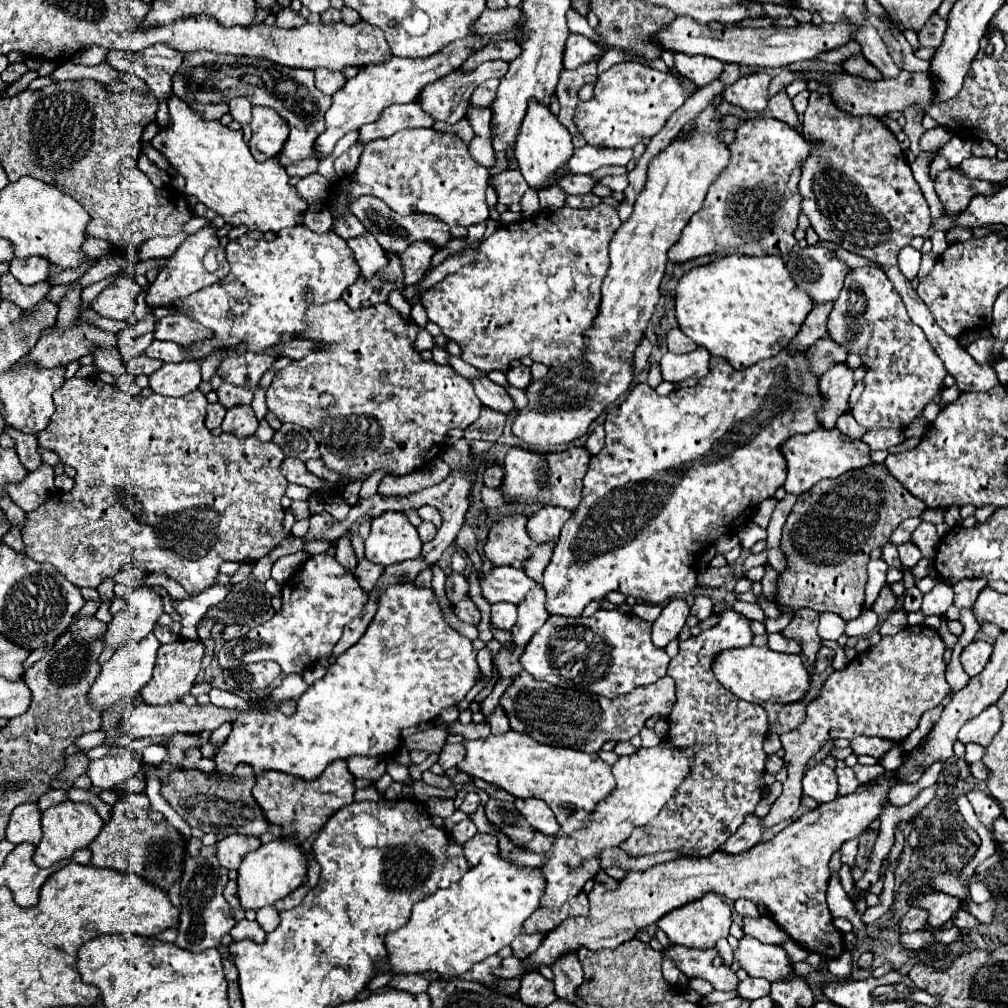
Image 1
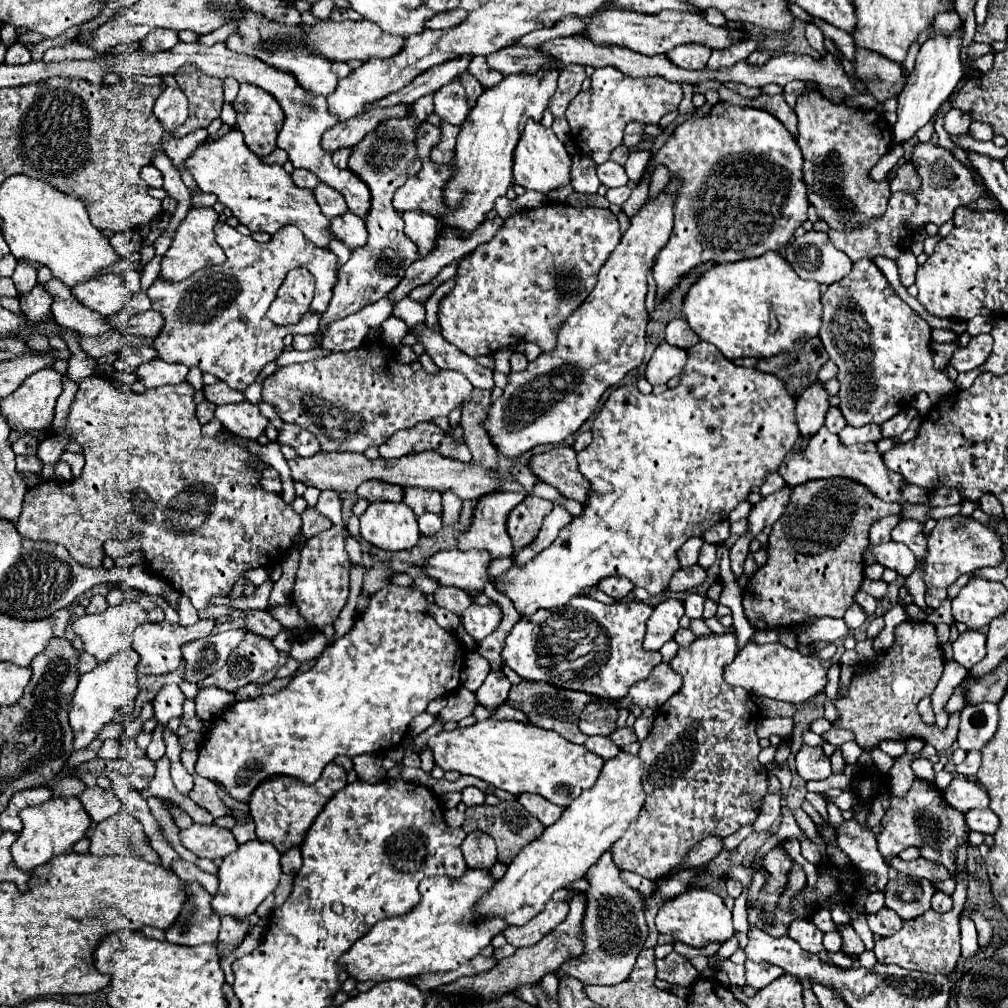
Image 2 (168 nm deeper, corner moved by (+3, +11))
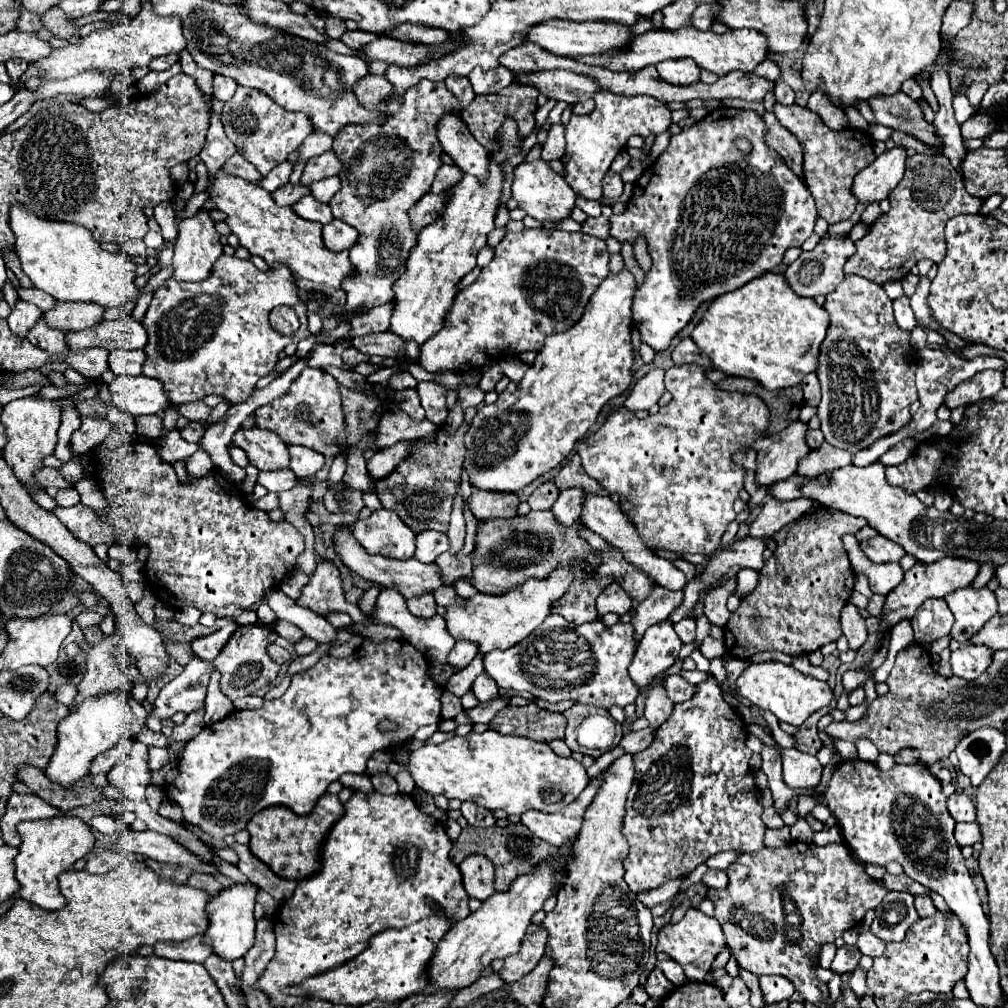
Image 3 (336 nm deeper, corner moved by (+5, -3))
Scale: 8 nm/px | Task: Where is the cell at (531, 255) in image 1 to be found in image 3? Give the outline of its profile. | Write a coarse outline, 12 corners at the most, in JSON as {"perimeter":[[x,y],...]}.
{"perimeter":[[506,232],[424,342],[426,372],[540,350],[608,276],[606,242]]}

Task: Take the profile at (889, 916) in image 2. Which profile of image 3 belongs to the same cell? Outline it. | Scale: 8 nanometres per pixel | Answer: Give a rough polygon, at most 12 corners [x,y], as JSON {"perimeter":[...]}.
{"perimeter":[[872,932],[858,936],[856,946],[860,954],[870,958],[884,952],[880,942]]}

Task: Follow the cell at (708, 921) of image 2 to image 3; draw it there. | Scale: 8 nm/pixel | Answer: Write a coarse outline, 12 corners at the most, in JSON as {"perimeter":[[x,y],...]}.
{"perimeter":[[696,908],[658,932],[656,952],[702,982],[724,950],[716,918]]}

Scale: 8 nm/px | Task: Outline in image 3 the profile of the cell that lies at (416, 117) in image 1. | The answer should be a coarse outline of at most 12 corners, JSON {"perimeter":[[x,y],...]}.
{"perimeter":[[332,154],[308,160],[300,178],[302,186],[340,174],[342,162]]}

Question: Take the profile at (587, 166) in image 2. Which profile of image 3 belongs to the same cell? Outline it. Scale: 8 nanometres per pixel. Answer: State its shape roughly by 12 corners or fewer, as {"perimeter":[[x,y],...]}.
{"perimeter":[[578,198],[576,206],[588,216],[600,216],[602,206],[596,200]]}

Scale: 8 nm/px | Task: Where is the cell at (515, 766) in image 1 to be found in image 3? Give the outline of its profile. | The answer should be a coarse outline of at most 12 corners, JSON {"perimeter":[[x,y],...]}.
{"perimeter":[[470,732],[410,752],[416,788],[506,814],[562,810],[574,758]]}

